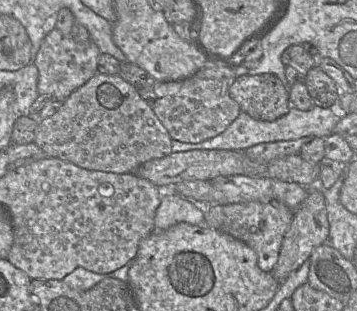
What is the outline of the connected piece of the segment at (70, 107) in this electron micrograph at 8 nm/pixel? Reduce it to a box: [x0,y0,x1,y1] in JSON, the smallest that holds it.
[33,73,171,174]

